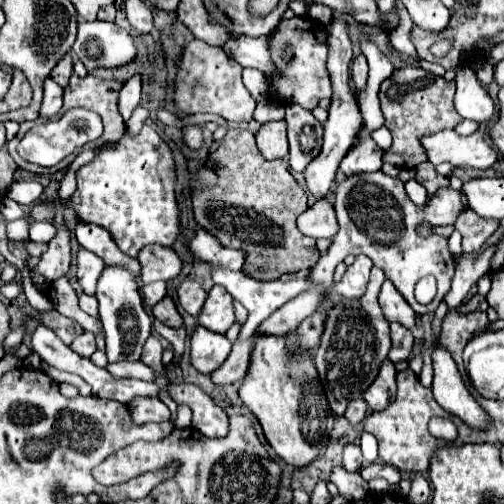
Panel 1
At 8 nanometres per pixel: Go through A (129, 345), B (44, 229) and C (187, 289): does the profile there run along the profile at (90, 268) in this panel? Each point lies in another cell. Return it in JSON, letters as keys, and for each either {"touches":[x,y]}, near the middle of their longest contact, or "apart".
{"A":{"touches":[98,280]},"B":"apart","C":"apart"}

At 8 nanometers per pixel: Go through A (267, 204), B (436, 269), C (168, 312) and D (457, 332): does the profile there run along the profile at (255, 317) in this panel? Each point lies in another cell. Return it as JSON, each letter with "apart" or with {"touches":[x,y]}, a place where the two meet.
{"A":{"touches":[258,278]},"B":{"touches":[289,300]},"C":"apart","D":"apart"}

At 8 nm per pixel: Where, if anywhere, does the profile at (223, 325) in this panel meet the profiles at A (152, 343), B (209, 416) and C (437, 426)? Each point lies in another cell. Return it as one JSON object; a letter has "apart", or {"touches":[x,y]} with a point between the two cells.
{"A":"apart","B":"apart","C":"apart"}

